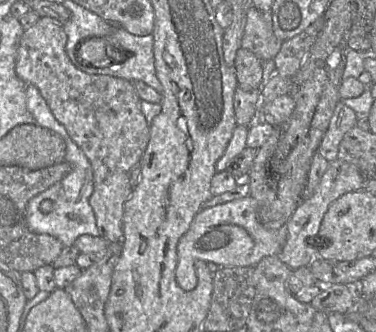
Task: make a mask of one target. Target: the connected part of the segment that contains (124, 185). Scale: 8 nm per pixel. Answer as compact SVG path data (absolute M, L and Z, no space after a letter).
M40 17L23 33L16 58L16 74L26 84L37 87L57 121L66 128L72 140L89 159L94 174L94 191L90 204L95 212L99 236L109 243L123 244L124 208L134 189L130 173L133 167L140 163L147 148L150 125L141 110L142 100L135 90L134 83L123 78L93 75L79 70L66 53L66 43L67 35L63 25L50 18Z

